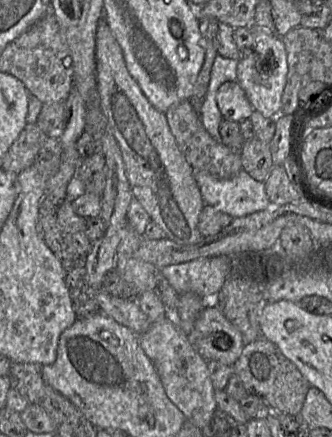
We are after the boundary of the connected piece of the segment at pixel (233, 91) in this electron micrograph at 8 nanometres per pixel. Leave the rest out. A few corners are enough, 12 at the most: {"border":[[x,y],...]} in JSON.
{"border":[[237,81],[223,83],[216,101],[223,118],[249,119],[254,111]]}

